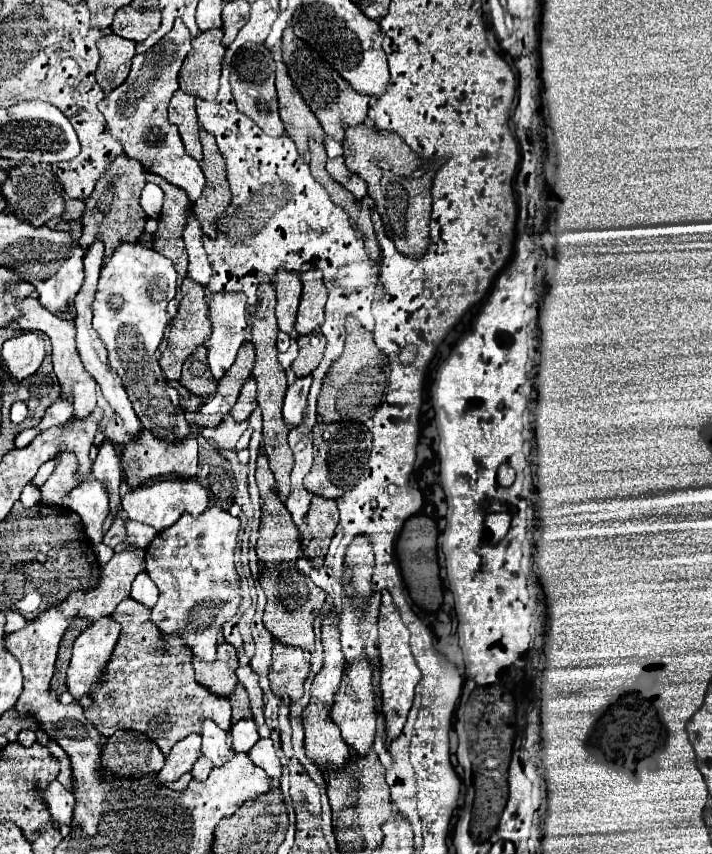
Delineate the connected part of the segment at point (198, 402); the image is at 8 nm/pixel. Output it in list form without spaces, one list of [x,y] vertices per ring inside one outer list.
[[[183,389],[181,397],[183,397],[183,409],[185,409],[185,411],[197,411],[197,409],[203,405],[203,399],[191,395],[187,389]]]

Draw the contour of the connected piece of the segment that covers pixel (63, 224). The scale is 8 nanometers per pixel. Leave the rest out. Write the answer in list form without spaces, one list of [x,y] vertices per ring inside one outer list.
[[[59,221],[55,227],[61,231],[67,231],[73,241],[77,241],[81,237],[81,223],[79,221]]]

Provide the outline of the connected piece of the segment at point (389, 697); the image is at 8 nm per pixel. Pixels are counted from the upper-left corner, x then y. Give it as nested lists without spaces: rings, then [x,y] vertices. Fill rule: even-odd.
[[[383,591],[383,599],[381,599],[381,611],[379,611],[379,657],[381,657],[381,711],[385,715],[385,745],[389,745],[393,739],[399,737],[405,721],[407,721],[407,713],[411,709],[413,703],[413,695],[415,695],[415,687],[421,681],[421,671],[415,665],[415,659],[411,655],[409,649],[409,629],[401,623],[399,611],[393,605],[393,599],[387,591]]]

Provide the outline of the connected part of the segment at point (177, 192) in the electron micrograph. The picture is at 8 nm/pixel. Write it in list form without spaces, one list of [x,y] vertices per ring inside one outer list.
[[[147,173],[147,181],[159,185],[165,193],[165,203],[159,215],[159,229],[153,235],[153,249],[175,263],[179,288],[187,273],[187,253],[183,247],[181,233],[187,227],[187,219],[191,215],[191,201],[183,189],[167,183],[163,177],[157,177],[155,173]]]

